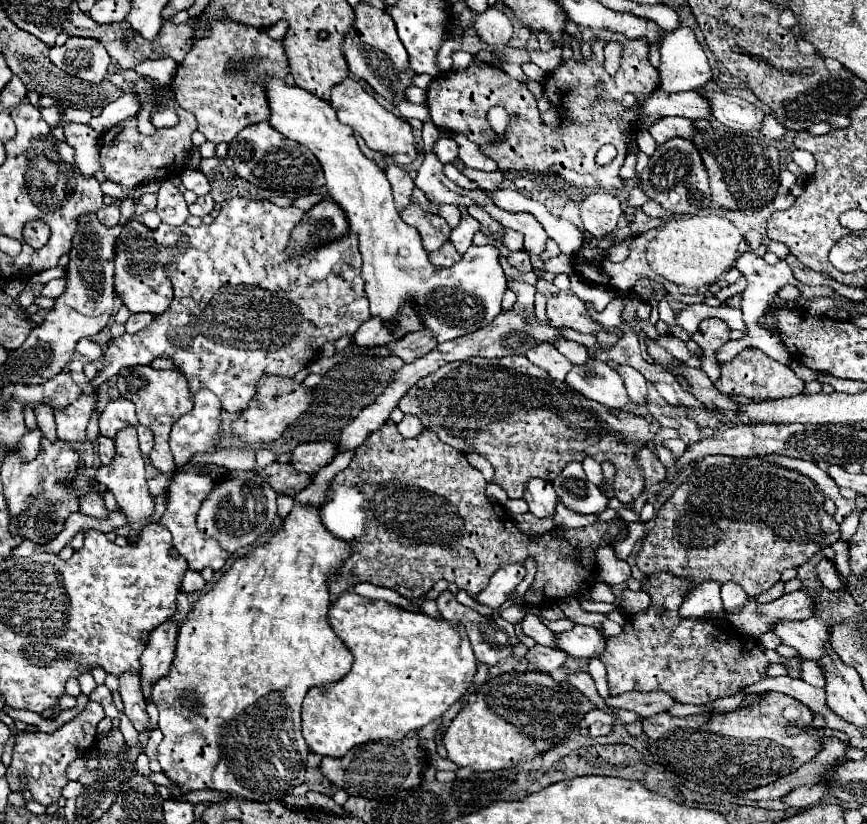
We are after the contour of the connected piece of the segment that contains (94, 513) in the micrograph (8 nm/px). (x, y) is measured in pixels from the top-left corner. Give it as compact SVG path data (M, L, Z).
M89 493L85 497L79 499L81 503L81 513L91 515L91 517L107 517L107 513L103 513L103 497L97 493Z

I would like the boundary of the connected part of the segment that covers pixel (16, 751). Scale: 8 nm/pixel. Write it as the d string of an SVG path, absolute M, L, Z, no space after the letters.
M89 701L85 705L85 709L75 719L61 725L53 733L31 731L31 729L19 731L15 737L15 745L13 745L13 761L11 761L7 775L5 775L9 779L9 787L13 789L13 771L15 771L15 773L27 777L27 789L31 791L35 801L39 801L45 807L51 803L57 803L63 787L69 783L69 779L67 779L69 763L75 761L77 757L85 757L87 753L95 751L95 747L97 747L97 723L103 717L105 717L103 707L95 701Z

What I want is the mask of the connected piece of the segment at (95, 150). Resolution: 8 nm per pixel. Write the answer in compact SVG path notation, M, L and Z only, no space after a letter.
M67 123L65 141L75 149L75 163L83 175L95 175L101 171L99 163L99 143L101 135L95 133L89 125Z

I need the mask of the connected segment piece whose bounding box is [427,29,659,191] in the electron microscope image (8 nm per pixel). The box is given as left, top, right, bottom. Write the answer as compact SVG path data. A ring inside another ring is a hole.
M589 29L589 33L597 33L597 37L613 37L613 41L619 41L623 45L621 67L615 75L609 75L603 69L603 41L597 41L597 49L593 47L593 55L589 59L583 59L583 61L567 59L561 65L557 65L553 69L553 73L547 75L547 79L543 83L543 97L559 113L559 127L557 129L543 123L541 111L537 107L537 99L533 97L533 93L523 83L517 83L515 79L505 75L501 69L497 69L493 65L487 65L487 63L481 63L481 61L471 63L471 67L465 69L465 71L445 71L431 81L431 85L427 89L427 107L429 107L429 113L431 113L431 121L439 129L443 129L445 133L461 133L461 135L469 137L469 141L477 143L479 149L497 163L499 171L517 169L517 171L531 171L531 173L553 173L553 175L557 175L565 181L565 187L589 187L589 189L603 189L603 191L621 189L625 185L625 181L621 179L619 171L621 171L623 161L627 157L631 131L637 131L639 107L643 105L643 99L647 95L651 95L659 85L659 71L649 63L649 43L647 43L647 39L623 39L623 35L613 33L613 31L603 31L603 29L597 29L597 31ZM597 83L605 85L605 93L595 91ZM627 91L631 91L637 97L637 105L631 107L631 109L623 107L623 95ZM493 105L505 107L511 115L511 125L507 127L501 143L495 143L495 133L491 131L491 127L487 125L487 119L485 119L487 111ZM605 143L615 145L617 157L607 165L597 165L597 161L595 161L597 151Z

